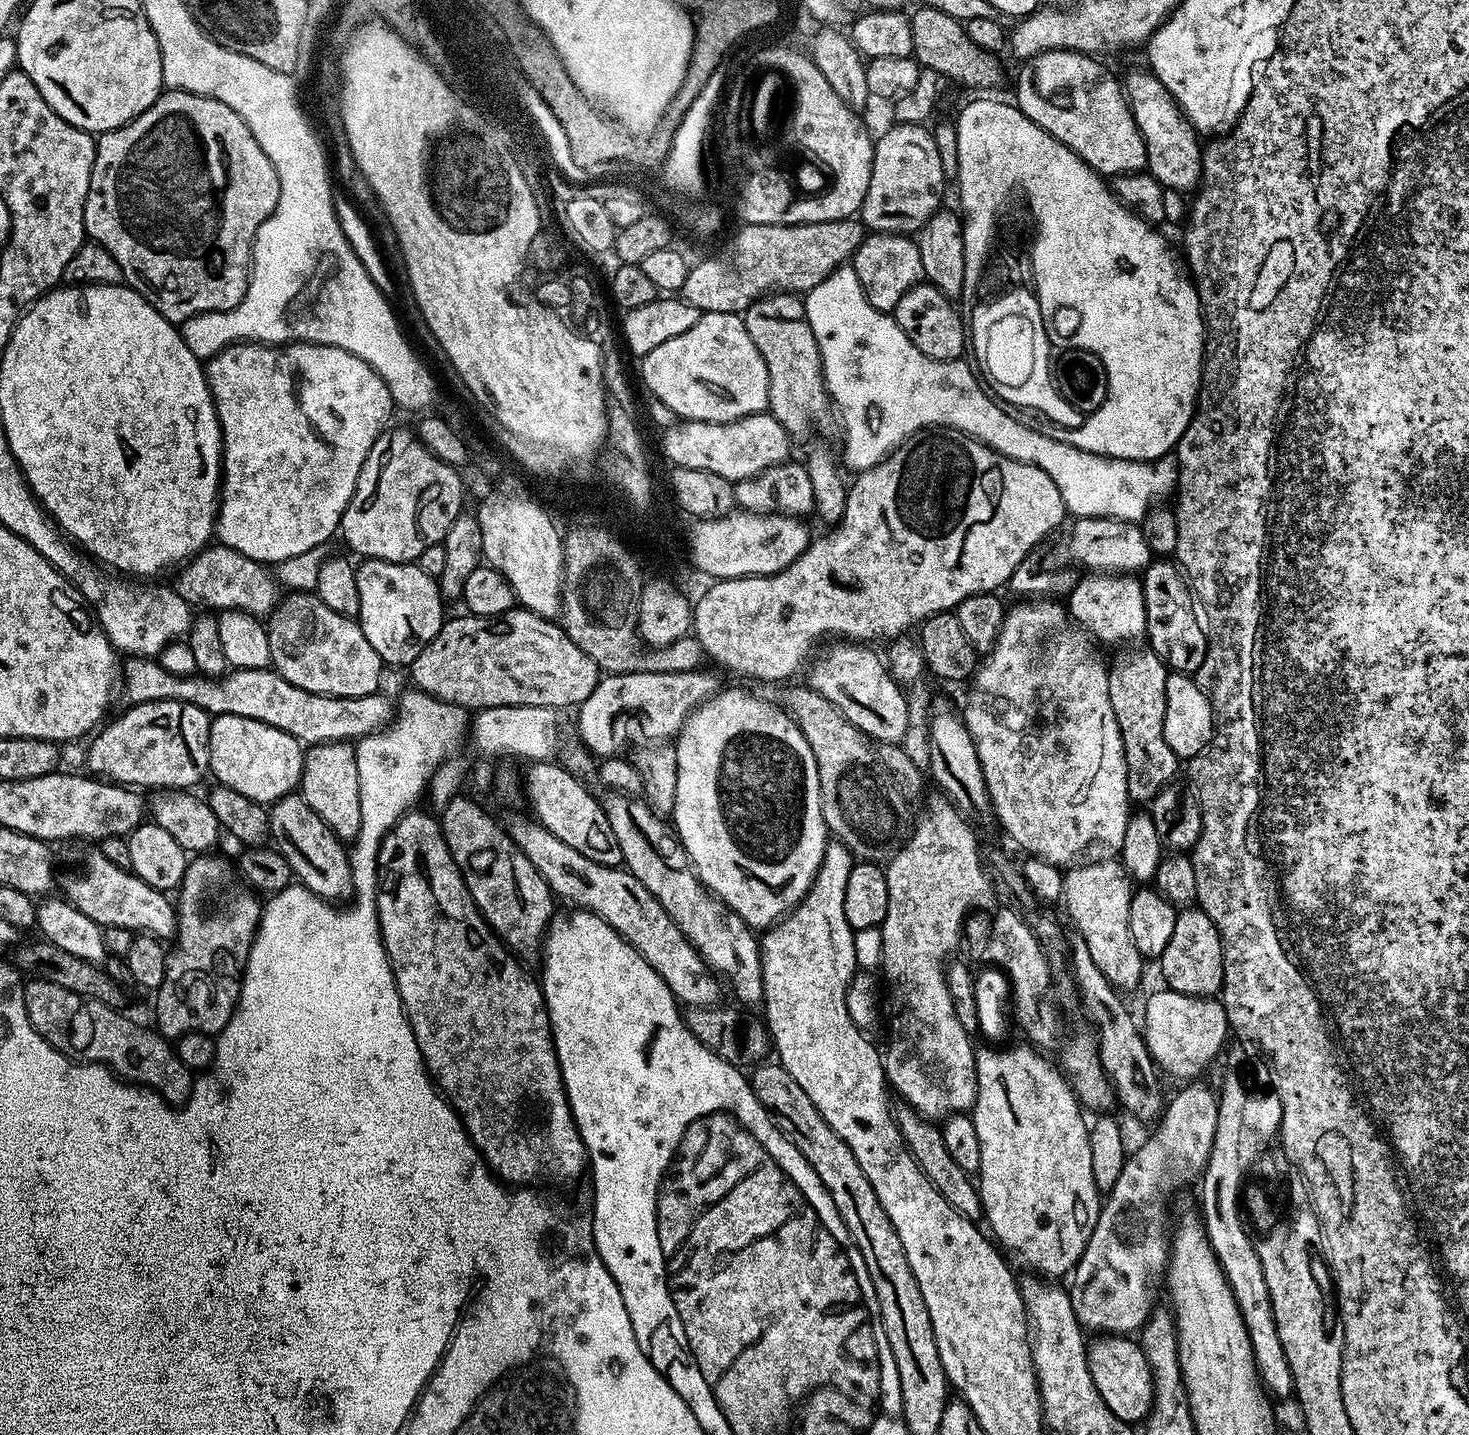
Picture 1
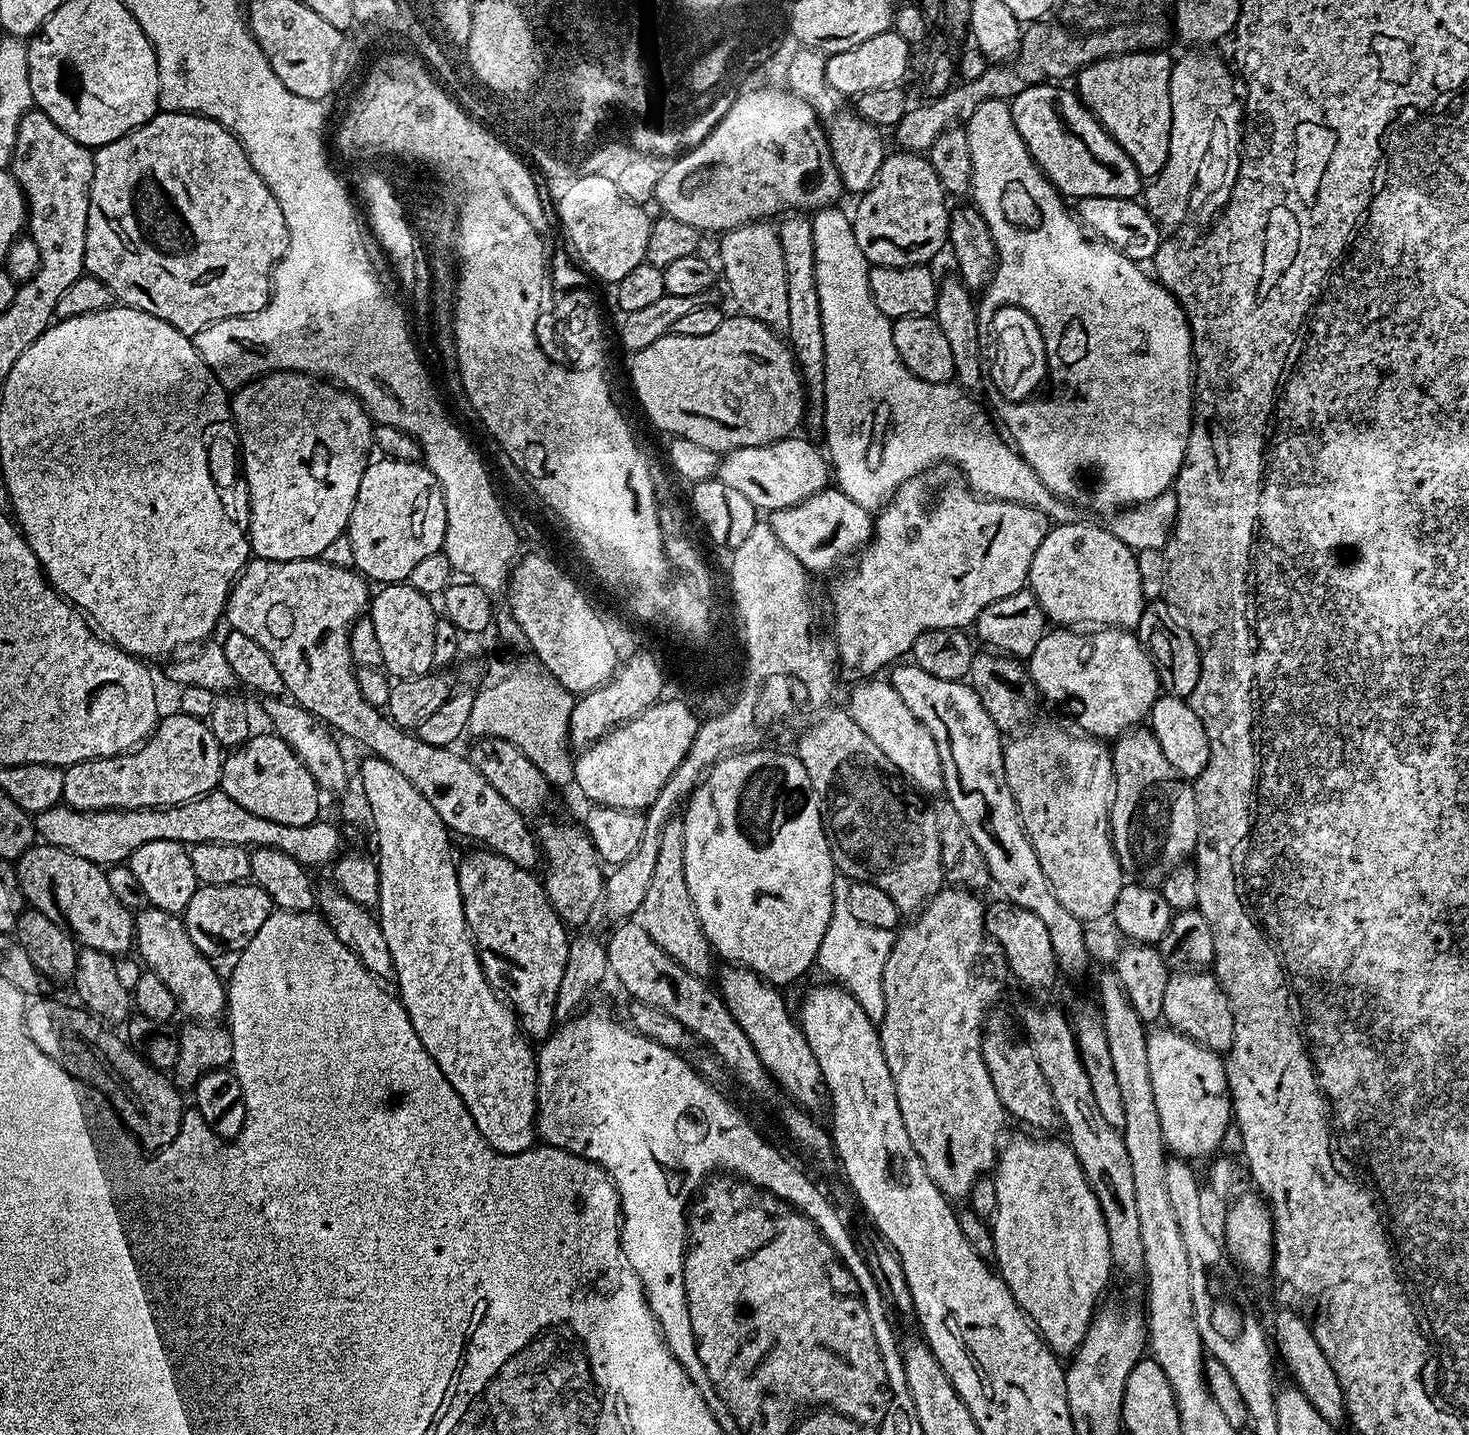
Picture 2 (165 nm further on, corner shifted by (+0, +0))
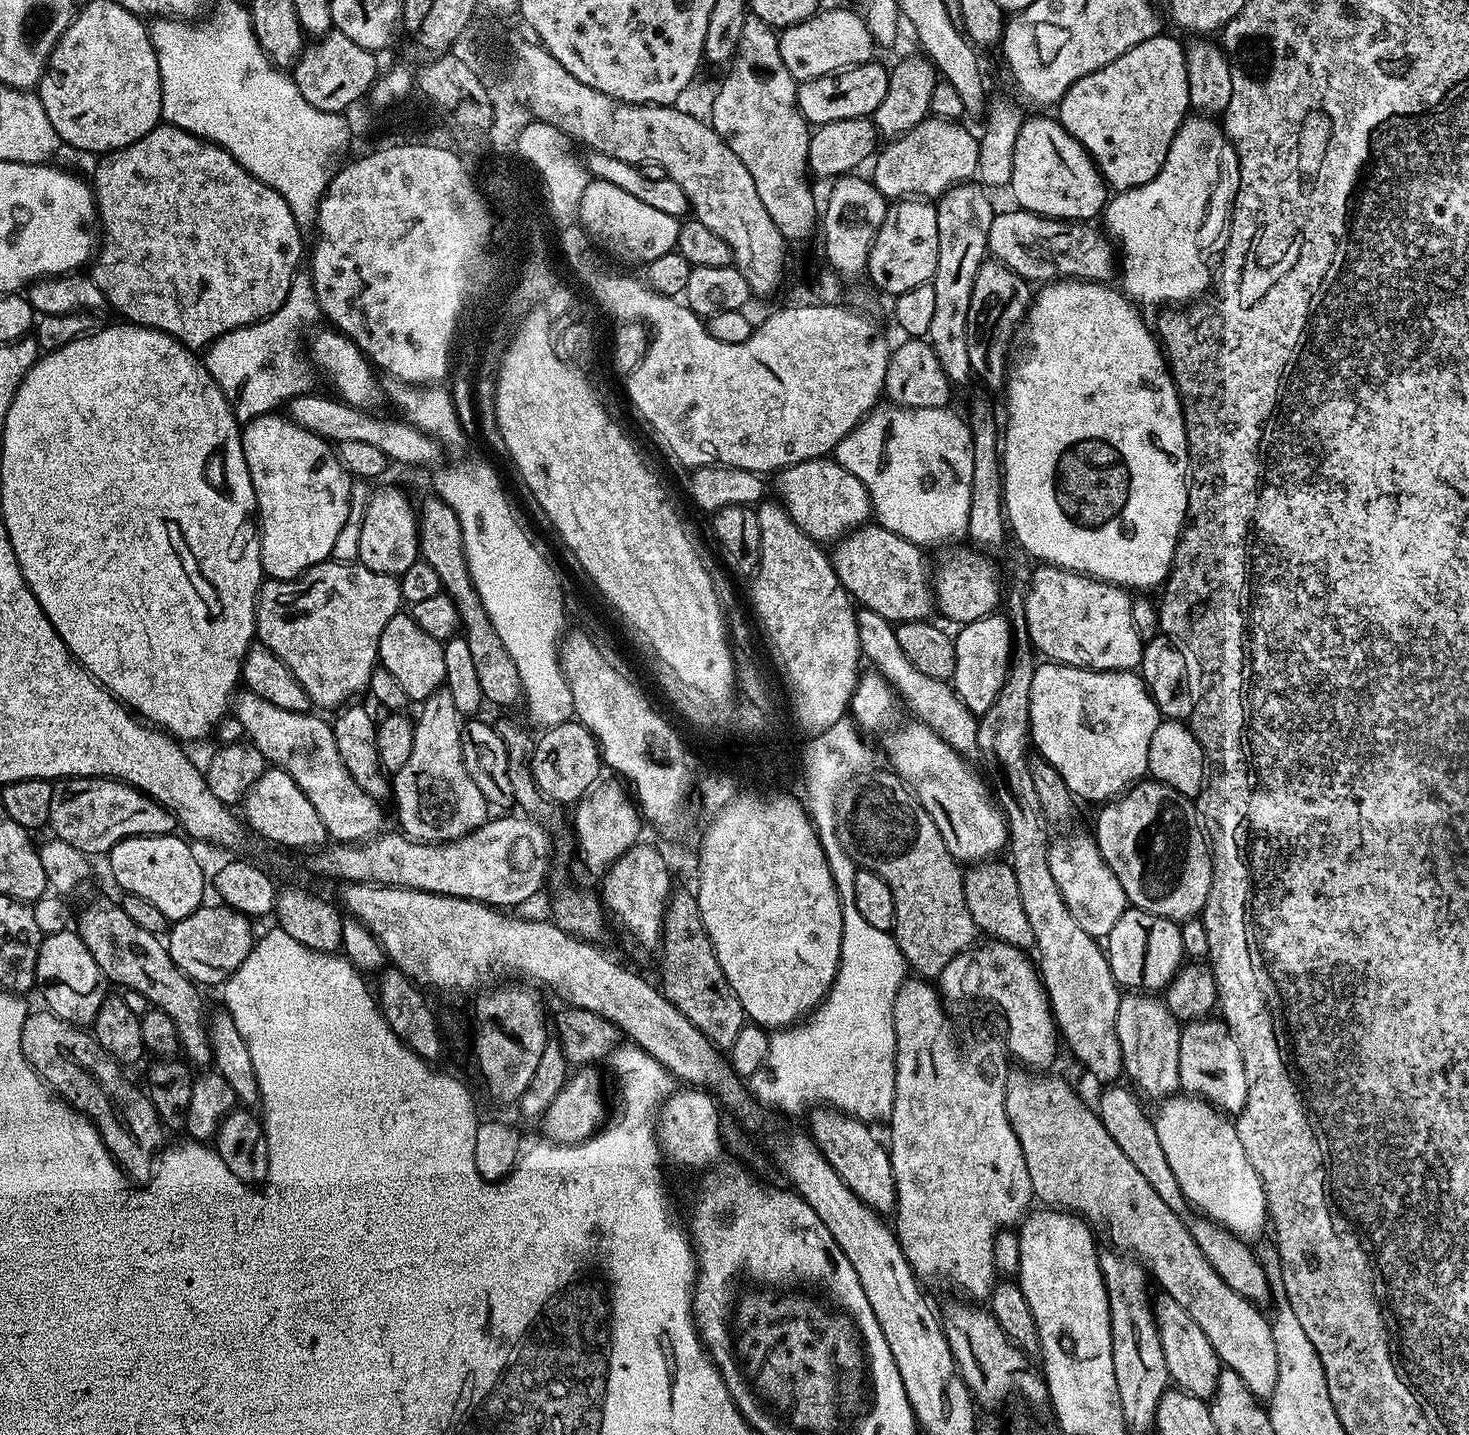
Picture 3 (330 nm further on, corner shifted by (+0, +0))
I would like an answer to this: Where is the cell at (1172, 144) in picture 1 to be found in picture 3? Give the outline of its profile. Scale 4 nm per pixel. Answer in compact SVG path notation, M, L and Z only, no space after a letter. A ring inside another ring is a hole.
M1167 34L1150 38L1126 50L1122 58L1114 58L1110 66L1102 66L1102 70L1094 70L1078 78L1078 82L1074 82L1074 86L1070 86L1070 90L1066 90L1060 100L1060 124L1088 151L1109 189L1125 192L1137 188L1150 182L1150 178L1154 178L1154 174L1162 170L1162 162L1166 162L1170 142L1174 142L1174 134L1190 112L1184 49L1183 43L1179 44Z

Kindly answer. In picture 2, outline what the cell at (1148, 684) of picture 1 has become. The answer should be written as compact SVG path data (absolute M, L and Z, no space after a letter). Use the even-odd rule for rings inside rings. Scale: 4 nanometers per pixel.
M1137 726L1115 737L1110 751L1114 795L1108 823L1112 826L1112 848L1129 877L1148 886L1159 885L1195 853L1200 833L1196 793L1170 766L1151 727Z

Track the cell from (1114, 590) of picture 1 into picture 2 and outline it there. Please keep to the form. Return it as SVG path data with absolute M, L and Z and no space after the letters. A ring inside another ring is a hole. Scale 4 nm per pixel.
M1056 626L1045 631L1042 642L1038 642L1033 652L1026 657L1029 674L1035 684L1037 693L1048 700L1064 700L1069 696L1076 700L1080 709L1076 712L1076 720L1083 731L1093 738L1115 738L1137 727L1140 720L1149 715L1156 701L1161 695L1160 679L1156 673L1156 666L1148 654L1147 648L1140 642L1135 631L1111 626L1092 630L1089 636L1083 636L1083 631L1073 630L1068 626Z

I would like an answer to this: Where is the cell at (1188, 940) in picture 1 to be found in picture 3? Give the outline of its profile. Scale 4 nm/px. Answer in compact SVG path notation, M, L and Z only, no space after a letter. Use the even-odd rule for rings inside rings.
M1223 1019L1191 1020L1181 1027L1178 1074L1180 1088L1187 1095L1206 1100L1225 1114L1238 1114L1246 1106L1248 1087L1246 1070L1242 1062L1242 1050Z

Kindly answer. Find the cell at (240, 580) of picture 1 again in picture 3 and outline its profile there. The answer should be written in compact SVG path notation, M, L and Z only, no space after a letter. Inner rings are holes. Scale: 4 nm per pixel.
M325 562L296 577L295 580L265 579L256 594L256 636L298 678L309 701L320 708L339 709L353 699L355 692L363 693L370 674L378 667L380 639L386 622L401 611L400 581L355 563Z

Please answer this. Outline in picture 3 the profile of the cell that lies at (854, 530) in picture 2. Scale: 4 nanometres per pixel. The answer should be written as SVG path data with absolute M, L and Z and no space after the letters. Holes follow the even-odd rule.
M869 522L835 541L830 559L836 576L849 596L860 608L874 610L889 622L928 620L934 612L934 597L930 583L930 568L924 565L921 545L911 544L894 534L891 528L882 528Z

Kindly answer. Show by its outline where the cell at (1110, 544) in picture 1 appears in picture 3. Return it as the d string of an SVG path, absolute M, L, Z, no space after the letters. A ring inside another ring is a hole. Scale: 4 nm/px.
M1041 563L1036 567L1031 569L1026 584L1024 609L1028 637L1041 657L1095 672L1139 669L1145 641L1138 638L1138 630L1134 630L1130 618L1132 596L1129 589L1110 584L1107 580L1081 576L1079 572L1071 572L1056 564Z

